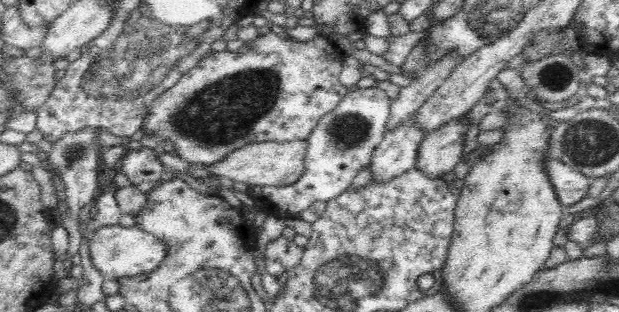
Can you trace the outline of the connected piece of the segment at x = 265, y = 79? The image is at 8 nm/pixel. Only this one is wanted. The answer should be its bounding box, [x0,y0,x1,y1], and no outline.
[144,31,349,167]

